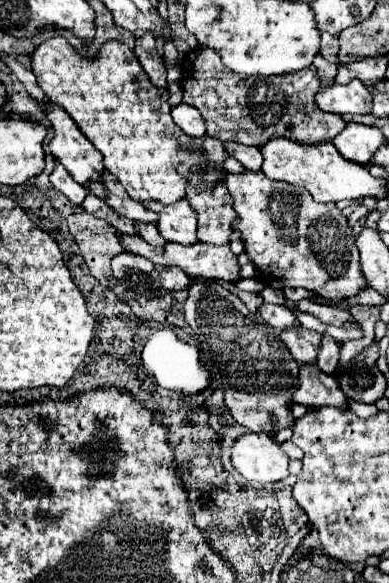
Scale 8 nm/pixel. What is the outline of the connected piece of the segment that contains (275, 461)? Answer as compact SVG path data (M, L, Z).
M246 433L236 439L232 449L232 465L248 481L282 481L288 477L288 461L278 443L264 433Z

